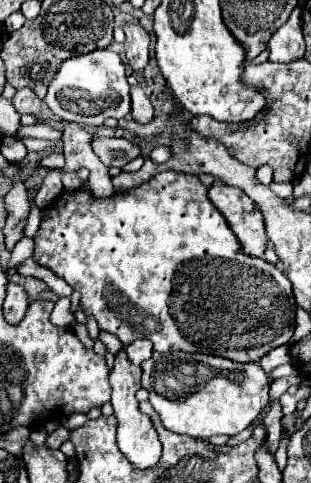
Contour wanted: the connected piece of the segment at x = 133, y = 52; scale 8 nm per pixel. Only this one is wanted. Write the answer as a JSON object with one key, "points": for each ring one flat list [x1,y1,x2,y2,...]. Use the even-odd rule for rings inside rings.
{"points":[[129,21,123,25,125,31,125,55,135,71,143,71,149,61,149,33,139,21]]}

